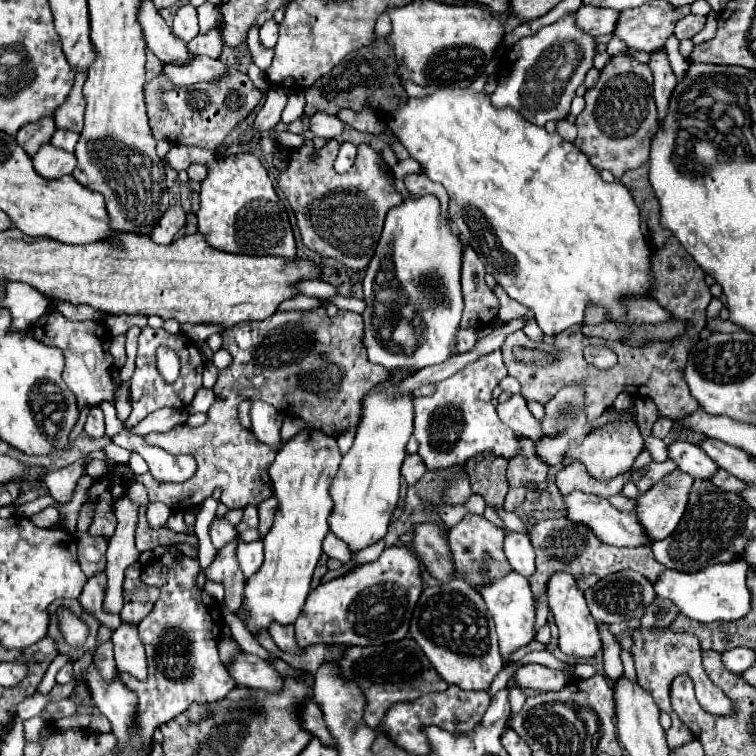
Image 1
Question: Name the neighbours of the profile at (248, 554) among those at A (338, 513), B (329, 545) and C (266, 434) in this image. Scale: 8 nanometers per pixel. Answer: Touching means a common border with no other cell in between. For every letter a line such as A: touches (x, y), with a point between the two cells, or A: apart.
A: apart
B: apart
C: apart

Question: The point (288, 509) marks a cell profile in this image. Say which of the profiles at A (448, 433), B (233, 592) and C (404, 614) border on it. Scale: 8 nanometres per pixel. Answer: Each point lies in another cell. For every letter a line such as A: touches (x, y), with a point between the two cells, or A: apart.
A: apart
B: touches (242, 591)
C: touches (302, 607)

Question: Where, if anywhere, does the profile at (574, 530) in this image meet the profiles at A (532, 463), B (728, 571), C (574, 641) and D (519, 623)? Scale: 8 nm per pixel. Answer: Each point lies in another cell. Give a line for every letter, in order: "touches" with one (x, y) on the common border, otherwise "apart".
A: apart
B: touches (658, 575)
C: touches (549, 580)
D: touches (536, 604)

